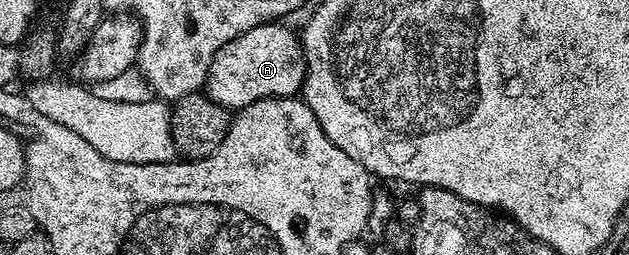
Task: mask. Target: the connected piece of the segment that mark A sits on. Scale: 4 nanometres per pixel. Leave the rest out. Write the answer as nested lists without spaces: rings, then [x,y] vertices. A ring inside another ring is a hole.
[[[260,24],[224,44],[209,67],[204,87],[207,95],[230,110],[240,110],[251,106],[251,102],[270,100],[273,96],[296,97],[305,82],[305,55],[298,33],[283,25]]]

